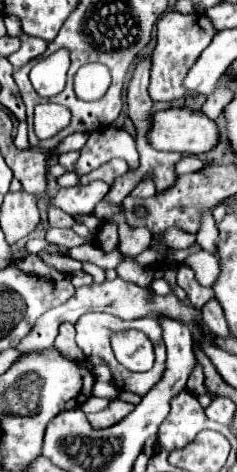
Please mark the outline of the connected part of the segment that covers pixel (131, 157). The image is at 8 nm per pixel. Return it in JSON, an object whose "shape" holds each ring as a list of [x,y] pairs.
{"shape":[[[102,127],[88,135],[88,141],[80,153],[80,159],[74,165],[74,173],[86,175],[104,161],[120,157],[128,161],[130,169],[138,167],[138,151],[134,137],[124,129]]]}

